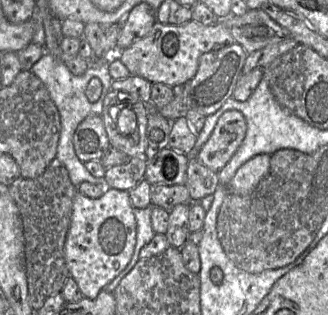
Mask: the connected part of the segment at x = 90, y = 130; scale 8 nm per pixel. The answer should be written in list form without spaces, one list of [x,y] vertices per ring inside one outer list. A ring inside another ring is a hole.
[[[89,115],[74,133],[74,150],[80,161],[101,160],[111,147],[102,116]]]

